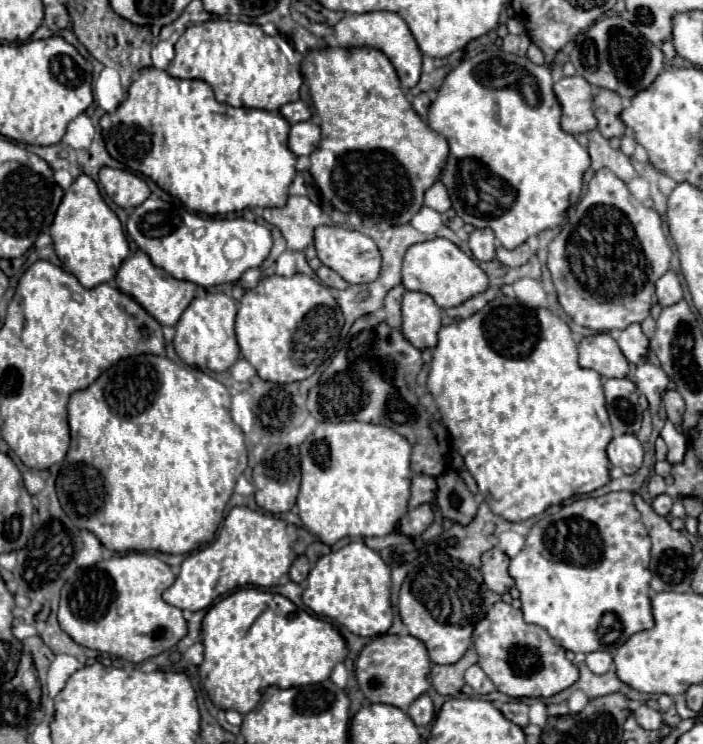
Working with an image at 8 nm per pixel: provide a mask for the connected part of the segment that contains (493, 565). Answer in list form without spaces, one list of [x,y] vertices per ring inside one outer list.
[[[492,548],[482,556],[484,582],[496,594],[504,594],[514,586],[514,580],[508,574],[508,564],[510,558],[500,548]]]

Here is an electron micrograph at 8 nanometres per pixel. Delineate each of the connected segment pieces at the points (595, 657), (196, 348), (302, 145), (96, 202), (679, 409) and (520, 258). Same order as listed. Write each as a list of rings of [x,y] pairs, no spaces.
[[[592,652],[592,654],[586,656],[584,662],[588,664],[588,668],[590,668],[592,672],[604,674],[604,672],[608,672],[608,670],[612,668],[614,658],[612,658],[612,654],[608,654],[608,652]]]
[[[222,292],[206,294],[204,298],[194,298],[176,324],[176,338],[174,338],[176,354],[188,366],[212,372],[226,372],[240,356],[240,348],[234,334],[234,318],[236,318],[234,298],[228,298]]]
[[[298,122],[290,130],[288,146],[296,156],[308,156],[320,142],[320,126],[312,122]]]
[[[86,174],[78,176],[66,190],[50,226],[50,236],[62,266],[72,272],[84,288],[94,288],[98,284],[110,282],[116,276],[120,264],[130,254],[128,240],[118,216],[108,208],[96,182]]]
[[[666,390],[662,396],[662,404],[666,408],[666,416],[674,424],[682,424],[682,414],[684,414],[684,400],[678,394],[678,390]]]
[[[522,244],[522,246],[512,248],[512,250],[508,250],[504,246],[496,248],[496,258],[506,266],[522,266],[530,260],[530,256],[532,256],[532,252],[530,252],[528,244]]]

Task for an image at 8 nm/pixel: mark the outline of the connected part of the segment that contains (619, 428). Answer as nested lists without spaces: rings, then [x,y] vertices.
[[[614,378],[604,382],[606,394],[606,410],[610,414],[610,422],[618,434],[636,434],[642,424],[642,406],[638,404],[638,390],[630,378]]]

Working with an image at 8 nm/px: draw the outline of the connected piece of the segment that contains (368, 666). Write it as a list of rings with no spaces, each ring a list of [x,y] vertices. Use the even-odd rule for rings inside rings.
[[[382,634],[376,636],[370,644],[362,648],[356,658],[356,680],[370,702],[382,702],[396,706],[400,710],[408,710],[408,706],[422,696],[430,684],[430,658],[422,640],[414,636],[400,634]]]

